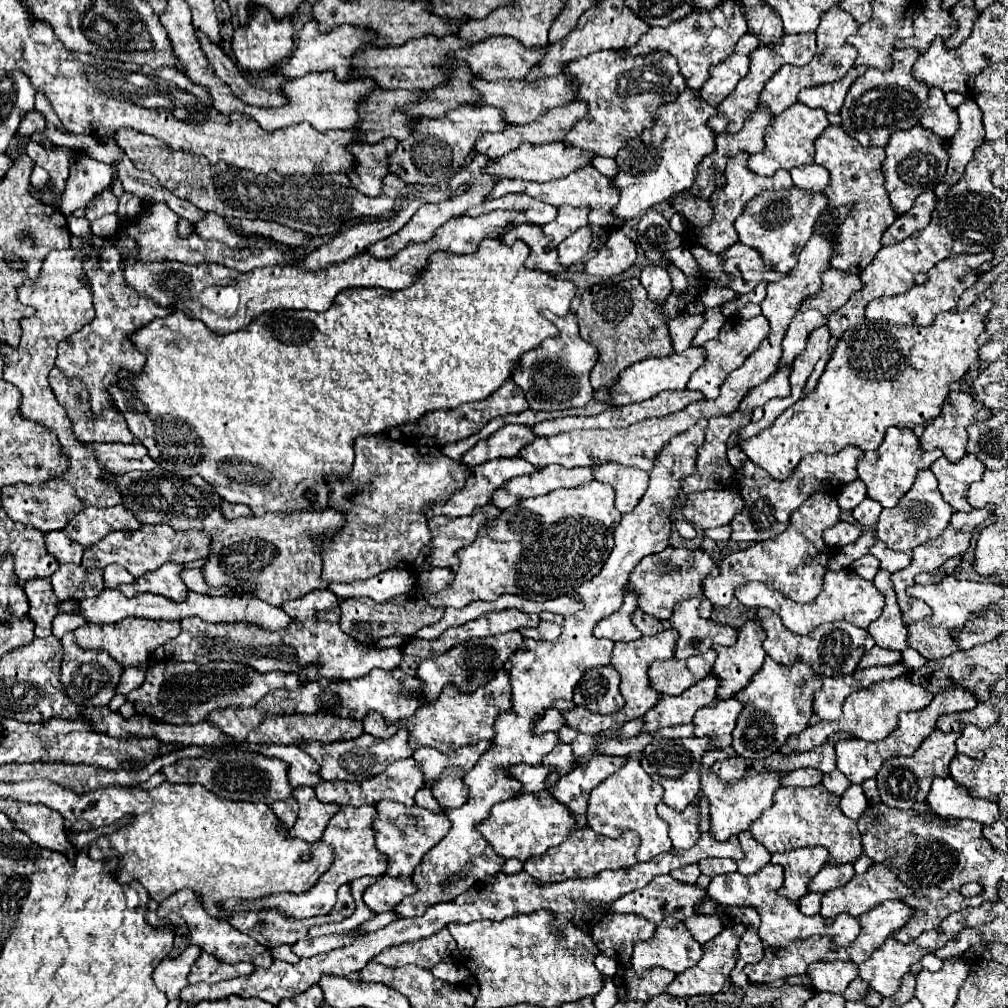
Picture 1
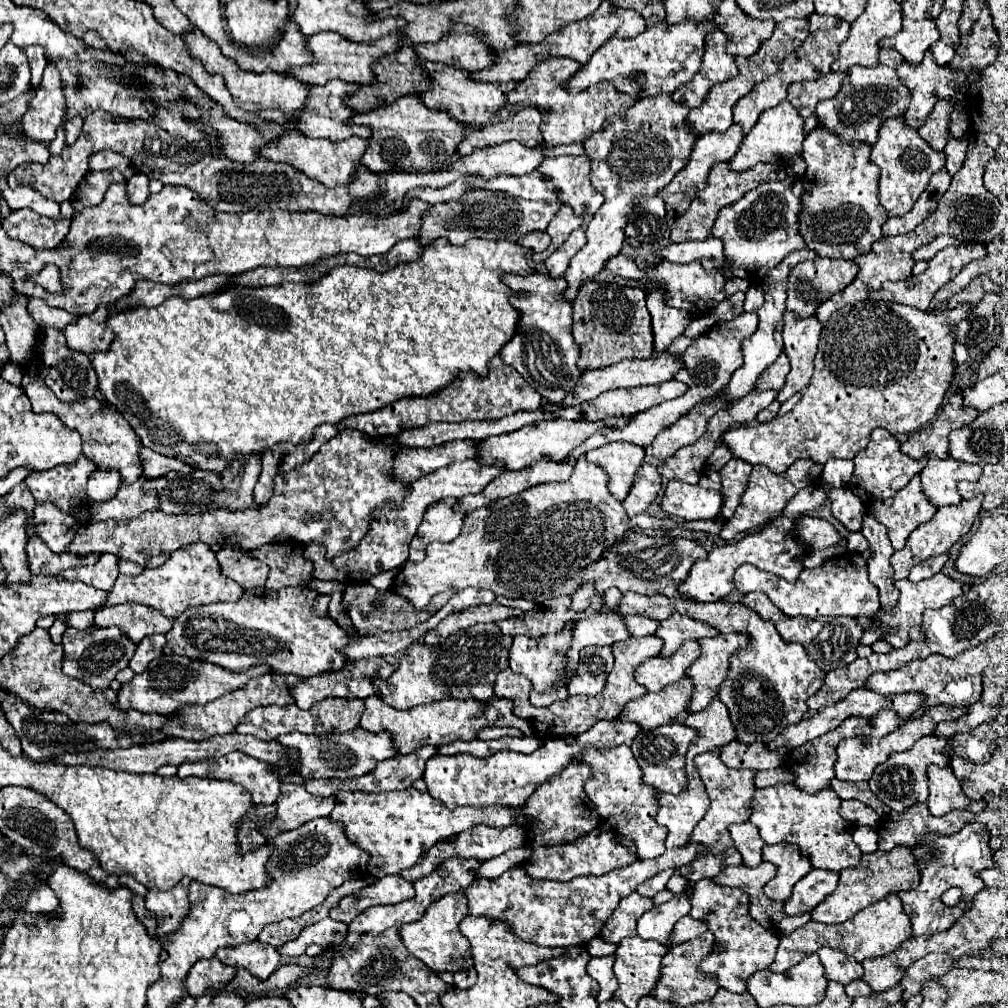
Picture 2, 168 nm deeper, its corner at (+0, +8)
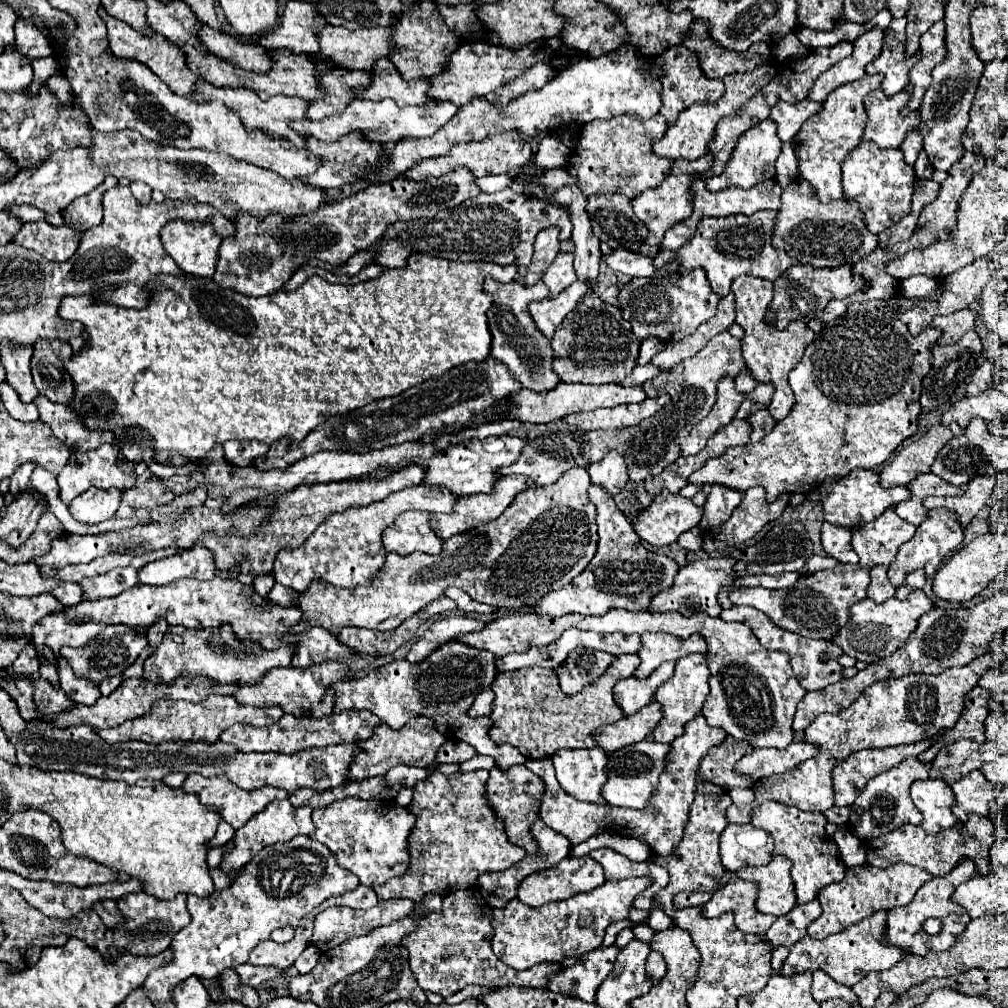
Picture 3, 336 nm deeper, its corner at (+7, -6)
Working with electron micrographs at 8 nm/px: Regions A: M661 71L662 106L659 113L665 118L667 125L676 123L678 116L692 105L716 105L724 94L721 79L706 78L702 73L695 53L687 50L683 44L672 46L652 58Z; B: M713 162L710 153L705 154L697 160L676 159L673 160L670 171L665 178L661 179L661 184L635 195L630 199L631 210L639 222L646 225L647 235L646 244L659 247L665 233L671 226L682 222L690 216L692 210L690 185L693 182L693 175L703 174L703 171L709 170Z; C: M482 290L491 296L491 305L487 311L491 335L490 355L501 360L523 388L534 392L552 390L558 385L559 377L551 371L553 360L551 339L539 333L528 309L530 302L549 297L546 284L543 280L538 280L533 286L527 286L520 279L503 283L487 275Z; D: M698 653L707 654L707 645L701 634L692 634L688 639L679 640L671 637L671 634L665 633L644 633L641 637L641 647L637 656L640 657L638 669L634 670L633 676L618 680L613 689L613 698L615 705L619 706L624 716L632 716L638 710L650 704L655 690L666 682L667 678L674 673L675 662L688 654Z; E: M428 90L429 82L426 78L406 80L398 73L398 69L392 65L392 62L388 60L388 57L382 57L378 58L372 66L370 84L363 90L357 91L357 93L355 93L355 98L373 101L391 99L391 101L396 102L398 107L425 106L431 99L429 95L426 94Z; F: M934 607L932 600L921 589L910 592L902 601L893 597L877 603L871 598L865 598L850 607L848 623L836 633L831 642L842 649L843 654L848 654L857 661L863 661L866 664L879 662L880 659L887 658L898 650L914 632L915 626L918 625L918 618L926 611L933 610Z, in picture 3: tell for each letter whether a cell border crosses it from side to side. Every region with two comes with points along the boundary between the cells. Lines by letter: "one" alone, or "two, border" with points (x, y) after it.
A: one
B: one
C: one
D: two, border (674, 663), (672, 661), (663, 662), (652, 673), (643, 678), (635, 677), (633, 674)
E: one
F: one

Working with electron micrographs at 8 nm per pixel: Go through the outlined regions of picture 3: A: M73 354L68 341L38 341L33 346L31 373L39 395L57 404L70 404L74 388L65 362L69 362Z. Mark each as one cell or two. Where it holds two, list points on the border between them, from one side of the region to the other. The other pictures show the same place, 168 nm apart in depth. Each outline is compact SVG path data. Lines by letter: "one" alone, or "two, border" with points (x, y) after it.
A: one

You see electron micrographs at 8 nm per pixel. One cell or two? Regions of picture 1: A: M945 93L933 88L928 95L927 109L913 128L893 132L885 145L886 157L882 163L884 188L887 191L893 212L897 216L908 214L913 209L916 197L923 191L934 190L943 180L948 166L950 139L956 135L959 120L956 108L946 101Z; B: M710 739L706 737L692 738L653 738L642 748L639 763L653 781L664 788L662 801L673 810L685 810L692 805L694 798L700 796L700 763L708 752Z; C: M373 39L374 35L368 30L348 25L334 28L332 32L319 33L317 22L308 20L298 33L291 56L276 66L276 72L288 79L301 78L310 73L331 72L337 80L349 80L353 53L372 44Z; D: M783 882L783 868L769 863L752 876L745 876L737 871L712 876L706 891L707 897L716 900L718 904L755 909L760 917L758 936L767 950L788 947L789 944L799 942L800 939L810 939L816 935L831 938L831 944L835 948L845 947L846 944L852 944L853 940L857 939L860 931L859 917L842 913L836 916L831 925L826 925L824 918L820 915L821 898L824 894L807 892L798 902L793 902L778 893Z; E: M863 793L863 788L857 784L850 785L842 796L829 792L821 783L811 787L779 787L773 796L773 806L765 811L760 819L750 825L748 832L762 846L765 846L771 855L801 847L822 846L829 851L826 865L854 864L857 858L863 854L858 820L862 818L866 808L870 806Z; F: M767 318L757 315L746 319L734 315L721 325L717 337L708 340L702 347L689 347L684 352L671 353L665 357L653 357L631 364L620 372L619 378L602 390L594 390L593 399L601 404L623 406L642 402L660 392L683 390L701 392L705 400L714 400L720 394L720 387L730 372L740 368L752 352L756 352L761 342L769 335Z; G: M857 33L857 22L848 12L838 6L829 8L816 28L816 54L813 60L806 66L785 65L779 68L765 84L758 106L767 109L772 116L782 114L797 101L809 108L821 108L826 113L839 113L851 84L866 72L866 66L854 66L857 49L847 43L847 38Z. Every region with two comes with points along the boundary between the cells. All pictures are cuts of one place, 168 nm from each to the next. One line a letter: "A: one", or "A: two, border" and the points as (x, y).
A: two, border (919, 123), (940, 137), (949, 140)
B: one
C: one
D: two, border (798, 902), (798, 908), (806, 915), (819, 914)
E: two, border (840, 796), (840, 811), (845, 816), (857, 821)
F: two, border (702, 347), (705, 355), (704, 360), (689, 377), (685, 385), (686, 388)
G: two, border (853, 64), (844, 76), (836, 81), (804, 87), (796, 96), (797, 100)

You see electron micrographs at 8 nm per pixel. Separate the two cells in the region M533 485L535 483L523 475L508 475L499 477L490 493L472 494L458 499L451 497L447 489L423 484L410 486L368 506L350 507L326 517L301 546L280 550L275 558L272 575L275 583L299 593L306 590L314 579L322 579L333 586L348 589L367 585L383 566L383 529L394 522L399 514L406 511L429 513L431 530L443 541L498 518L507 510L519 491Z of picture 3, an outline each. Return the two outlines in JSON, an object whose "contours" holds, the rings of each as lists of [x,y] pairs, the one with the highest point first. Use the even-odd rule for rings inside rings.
{"contours":[[[[523,475],[499,477],[494,487],[491,487],[490,493],[472,494],[470,497],[458,498],[454,504],[453,511],[449,513],[429,513],[431,530],[434,530],[436,536],[443,541],[456,536],[456,534],[463,534],[473,530],[478,525],[487,524],[507,510],[519,491],[533,485],[535,483],[530,478],[523,477]]],[[[417,484],[393,492],[384,500],[378,500],[368,506],[350,507],[342,512],[335,512],[326,517],[301,546],[280,550],[272,571],[275,583],[299,593],[306,590],[314,579],[322,579],[333,586],[348,589],[367,585],[383,566],[385,551],[381,540],[385,526],[390,525],[399,514],[406,511],[449,513],[453,511],[456,500],[447,489]]]]}

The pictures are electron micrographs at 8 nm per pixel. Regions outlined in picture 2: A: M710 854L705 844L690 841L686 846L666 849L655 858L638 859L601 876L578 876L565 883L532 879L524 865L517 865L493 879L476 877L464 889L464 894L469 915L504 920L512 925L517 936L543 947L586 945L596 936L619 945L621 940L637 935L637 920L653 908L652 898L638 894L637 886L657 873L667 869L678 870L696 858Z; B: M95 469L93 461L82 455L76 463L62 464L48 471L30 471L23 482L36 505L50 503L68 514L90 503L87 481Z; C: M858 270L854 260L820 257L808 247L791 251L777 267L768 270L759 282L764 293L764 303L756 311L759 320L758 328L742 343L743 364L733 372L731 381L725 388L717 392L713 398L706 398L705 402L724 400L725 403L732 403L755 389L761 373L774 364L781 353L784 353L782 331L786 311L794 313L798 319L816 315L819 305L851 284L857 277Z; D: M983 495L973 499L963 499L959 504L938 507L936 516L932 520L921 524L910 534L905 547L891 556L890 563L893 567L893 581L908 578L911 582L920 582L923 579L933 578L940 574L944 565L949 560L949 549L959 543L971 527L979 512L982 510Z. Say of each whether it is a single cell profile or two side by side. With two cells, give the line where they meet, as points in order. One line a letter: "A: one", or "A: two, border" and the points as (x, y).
A: two, border (635, 891), (625, 895), (618, 902), (602, 925), (600, 935)
B: one
C: two, border (817, 256), (799, 262), (788, 273), (786, 310)
D: two, border (947, 553), (939, 553), (919, 561), (909, 571), (908, 577)

